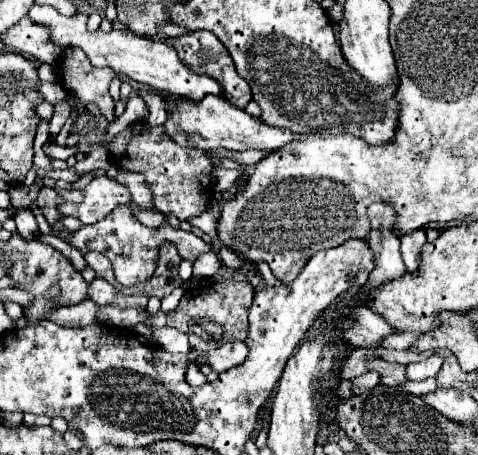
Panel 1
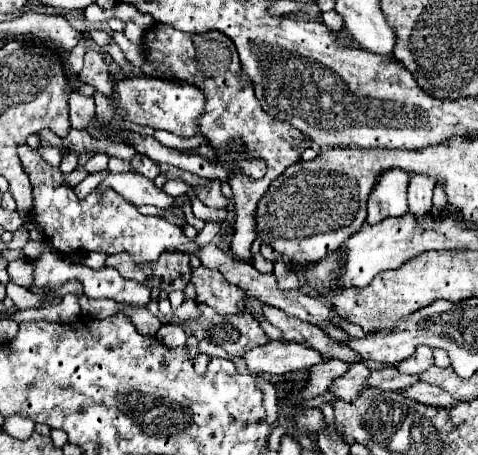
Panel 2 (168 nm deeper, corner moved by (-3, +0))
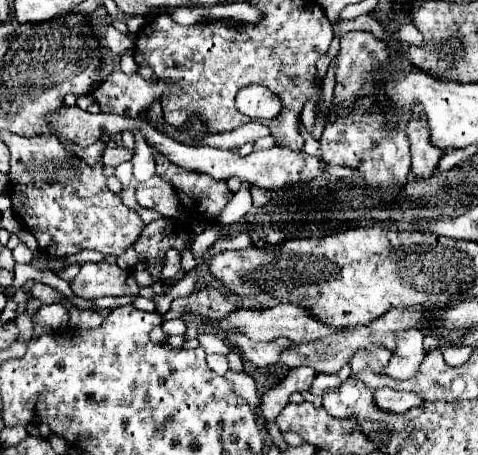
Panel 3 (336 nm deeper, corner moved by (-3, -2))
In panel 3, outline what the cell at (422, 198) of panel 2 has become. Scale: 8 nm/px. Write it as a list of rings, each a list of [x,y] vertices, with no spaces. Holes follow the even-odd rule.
[[[408,122],[406,132],[410,138],[410,156],[412,156],[410,178],[420,180],[436,174],[438,162],[442,158],[442,150],[428,146],[428,130],[424,130],[420,122]]]

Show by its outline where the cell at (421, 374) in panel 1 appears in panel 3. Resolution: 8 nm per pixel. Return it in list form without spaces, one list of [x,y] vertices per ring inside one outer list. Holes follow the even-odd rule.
[[[408,330],[408,334],[400,334],[400,346],[396,346],[396,354],[392,354],[384,372],[396,380],[412,378],[426,358],[422,340],[424,336],[420,330]]]

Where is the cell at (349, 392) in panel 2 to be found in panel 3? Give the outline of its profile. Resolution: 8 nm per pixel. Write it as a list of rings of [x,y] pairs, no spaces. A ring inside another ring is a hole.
[[[344,366],[338,374],[318,374],[318,376],[316,376],[316,382],[314,382],[312,388],[310,388],[310,392],[312,392],[314,396],[322,396],[322,394],[328,392],[328,390],[336,390],[336,388],[340,388],[340,384],[342,384],[344,380],[350,378],[350,374],[352,374],[350,366]]]

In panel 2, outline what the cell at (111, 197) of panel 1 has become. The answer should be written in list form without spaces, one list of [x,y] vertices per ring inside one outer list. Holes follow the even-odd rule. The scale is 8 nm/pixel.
[[[126,172],[126,174],[110,174],[100,186],[98,190],[116,190],[120,196],[124,196],[128,202],[132,202],[134,206],[142,206],[142,204],[152,204],[160,210],[166,210],[170,206],[174,206],[174,198],[168,196],[162,188],[158,188],[154,184],[154,180],[138,174],[138,172]]]

